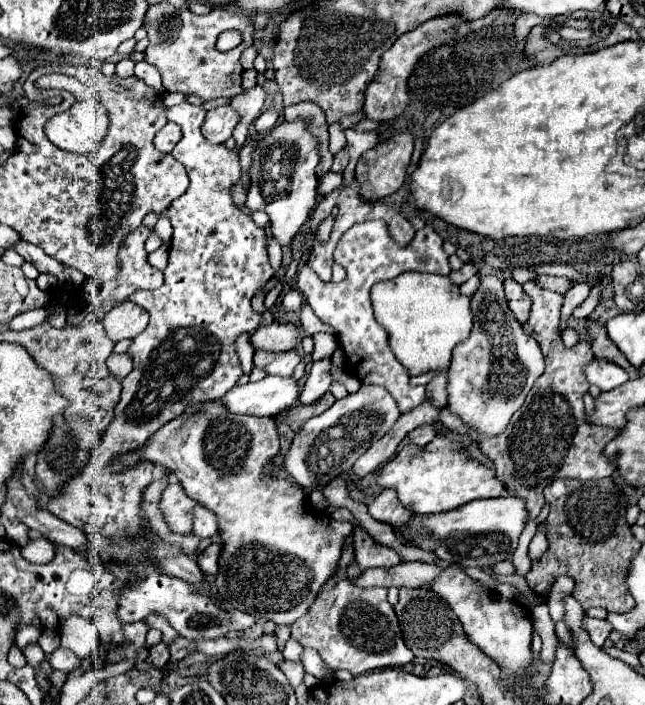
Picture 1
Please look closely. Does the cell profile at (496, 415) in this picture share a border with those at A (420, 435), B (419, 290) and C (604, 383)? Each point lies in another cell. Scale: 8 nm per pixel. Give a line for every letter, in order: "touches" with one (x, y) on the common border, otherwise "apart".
A: apart
B: touches (456, 347)
C: apart

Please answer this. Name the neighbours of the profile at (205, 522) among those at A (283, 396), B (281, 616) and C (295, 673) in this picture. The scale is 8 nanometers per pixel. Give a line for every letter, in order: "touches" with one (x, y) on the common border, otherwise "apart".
A: apart
B: touches (214, 514)
C: apart

